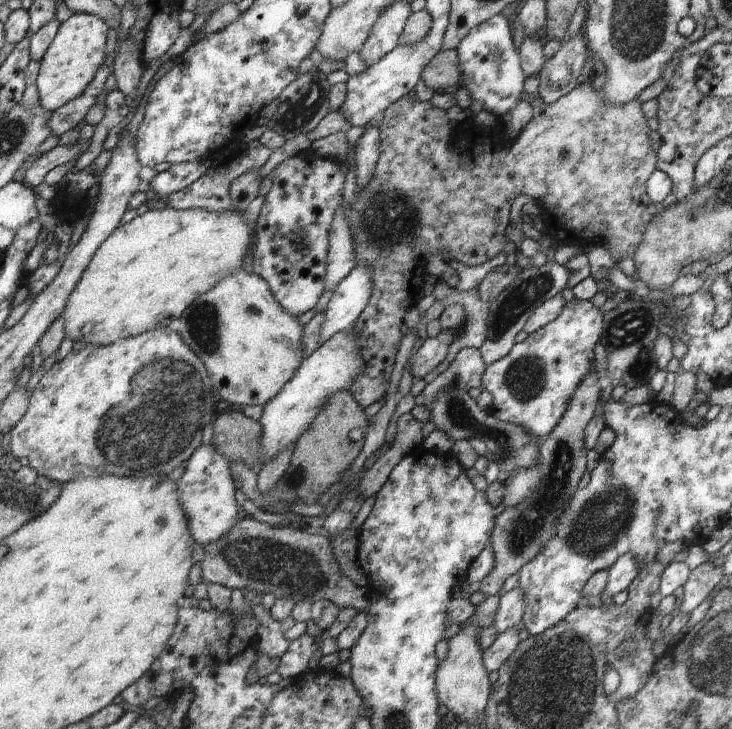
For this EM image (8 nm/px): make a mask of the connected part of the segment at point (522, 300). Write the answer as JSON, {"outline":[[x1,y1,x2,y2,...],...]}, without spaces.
{"outline":[[543,260,538,266,526,268,518,278,504,288,496,300,492,300,488,305,488,318,486,318,486,338,479,351,485,365,492,364,506,356,512,350,516,334,523,330,524,325,535,308,542,306,546,300,550,300,554,295,561,293,567,286,569,277,568,268,558,264,556,261,548,262]]}

